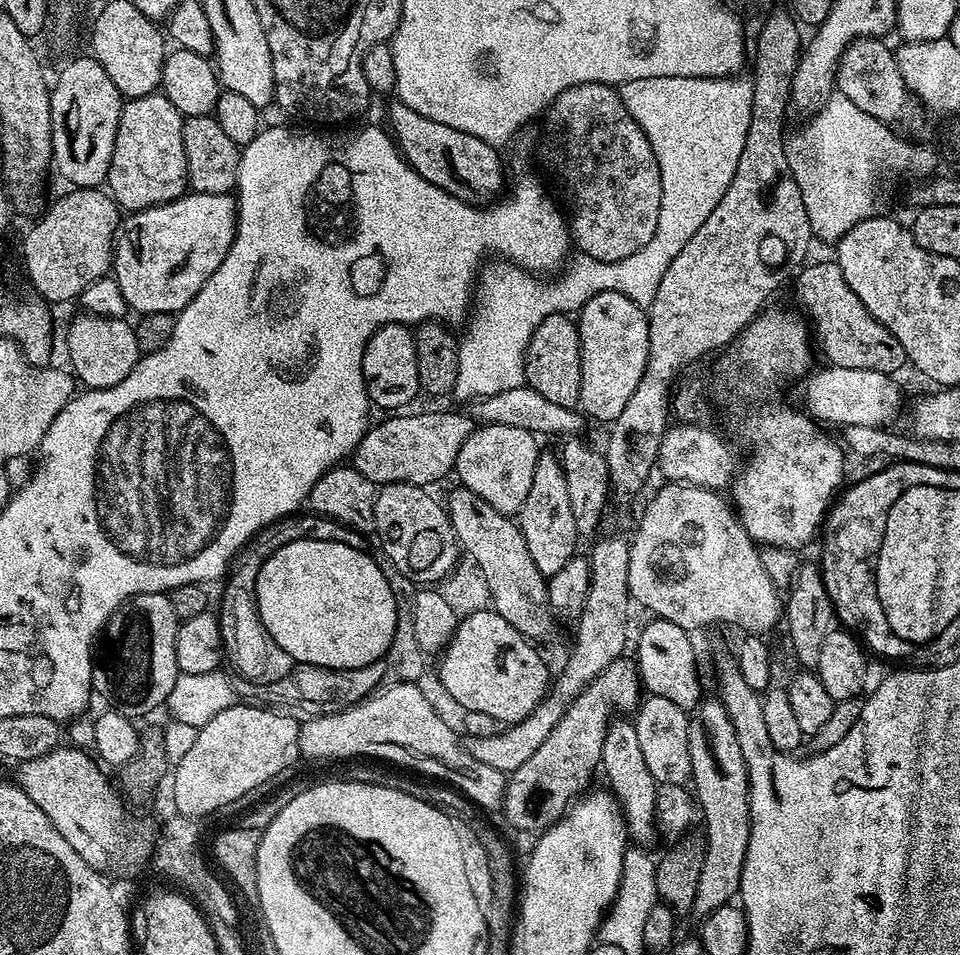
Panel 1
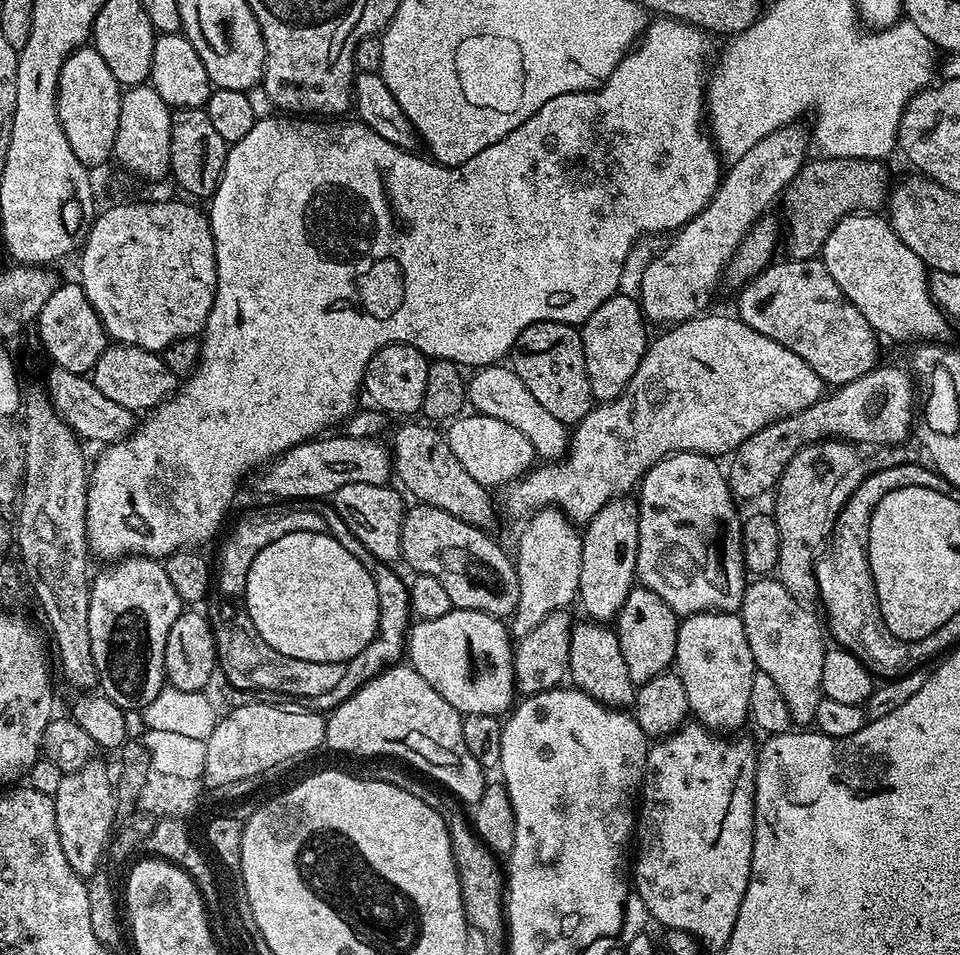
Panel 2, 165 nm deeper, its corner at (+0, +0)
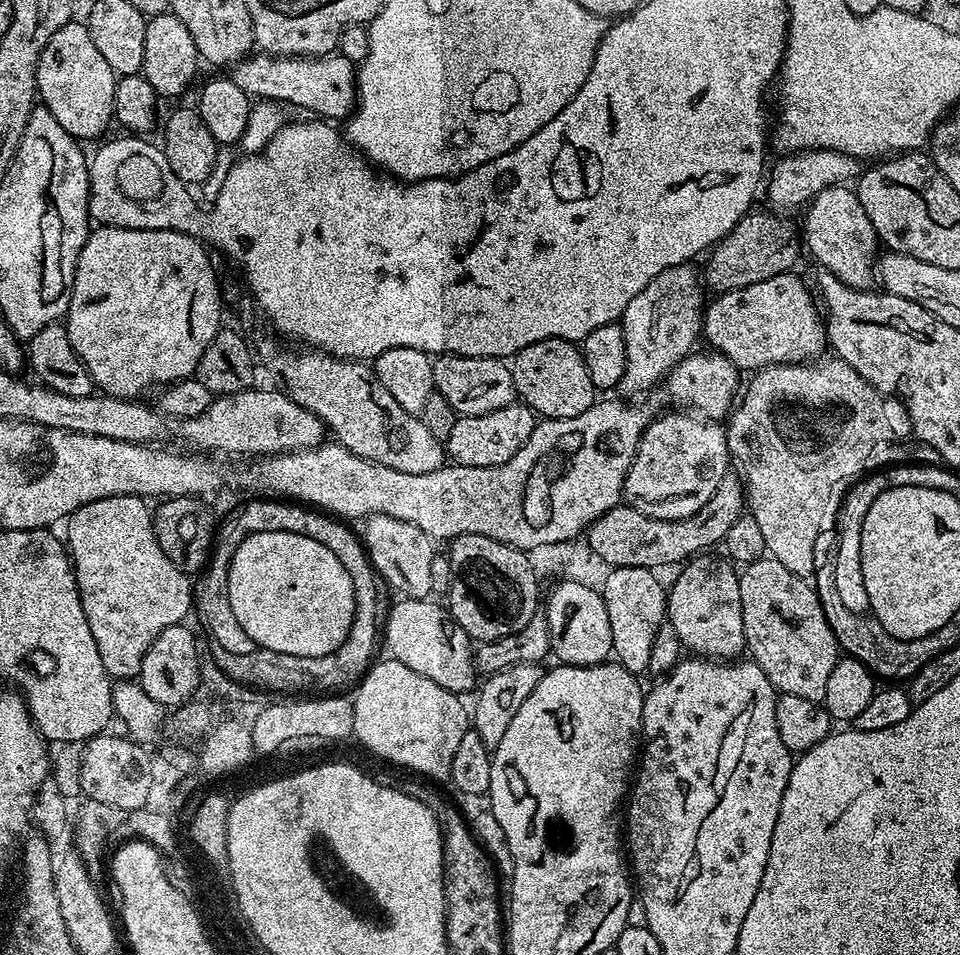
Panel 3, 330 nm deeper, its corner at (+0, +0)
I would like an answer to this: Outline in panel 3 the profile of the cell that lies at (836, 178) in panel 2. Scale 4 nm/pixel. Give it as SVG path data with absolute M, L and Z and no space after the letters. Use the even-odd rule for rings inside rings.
M749 210L747 214L717 244L713 244L707 253L702 280L713 293L719 294L738 290L742 286L754 286L754 282L766 282L766 278L780 276L784 272L795 269L796 259L802 252L802 236L791 224L787 215L775 210L756 212Z

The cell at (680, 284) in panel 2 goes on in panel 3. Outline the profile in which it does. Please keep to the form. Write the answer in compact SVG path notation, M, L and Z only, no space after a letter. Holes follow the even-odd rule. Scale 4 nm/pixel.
M687 263L662 270L662 274L658 274L658 278L654 278L654 282L650 282L650 286L646 286L642 294L637 294L630 301L630 306L626 306L622 317L622 327L626 338L626 370L618 385L619 391L625 392L623 393L625 397L636 398L639 397L636 396L639 392L648 392L655 384L657 387L670 369L692 355L697 347L696 339L698 341L701 339L704 327L706 288L702 283L701 273L697 269L695 272L692 267L691 263Z

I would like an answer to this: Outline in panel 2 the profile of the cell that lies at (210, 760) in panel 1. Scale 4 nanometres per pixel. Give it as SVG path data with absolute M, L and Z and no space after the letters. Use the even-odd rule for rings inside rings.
M240 704L233 712L225 716L223 713L206 742L203 783L212 788L224 788L227 784L248 780L259 772L268 772L287 760L308 756L320 747L323 749L327 719L307 707L292 707L296 708L279 708L276 704Z

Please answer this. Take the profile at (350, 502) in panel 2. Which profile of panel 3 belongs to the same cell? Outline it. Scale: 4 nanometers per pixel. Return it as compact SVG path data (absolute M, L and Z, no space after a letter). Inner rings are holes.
M370 516L363 521L362 548L372 567L376 569L379 579L385 585L397 588L400 594L408 598L428 598L433 595L430 566L434 555L434 541L418 526L402 522L402 518L389 516Z

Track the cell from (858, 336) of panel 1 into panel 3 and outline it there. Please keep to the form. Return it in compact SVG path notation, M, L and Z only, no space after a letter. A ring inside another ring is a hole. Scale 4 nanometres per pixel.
M784 272L780 276L766 278L766 282L754 282L754 286L719 293L716 301L713 304L711 301L704 310L702 336L705 341L708 339L707 347L711 351L721 352L733 366L741 370L759 370L772 364L803 364L821 359L829 347L828 330L821 305L813 289L809 288L796 274Z

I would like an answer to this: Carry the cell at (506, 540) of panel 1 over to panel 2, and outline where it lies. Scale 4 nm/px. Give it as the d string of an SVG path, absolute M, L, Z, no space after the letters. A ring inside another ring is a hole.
M412 422L401 423L404 425L390 439L394 476L395 479L400 479L399 487L409 497L412 495L413 501L446 510L446 514L454 514L473 528L491 529L491 524L496 520L496 508L492 505L493 493L470 478L470 473L462 467L462 462L454 458L454 450L450 450L447 435L441 429L440 432L436 429L439 427L429 426L427 423L408 423Z

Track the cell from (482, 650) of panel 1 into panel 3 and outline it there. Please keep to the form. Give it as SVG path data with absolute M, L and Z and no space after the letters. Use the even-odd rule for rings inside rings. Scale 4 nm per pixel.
M400 598L386 612L382 636L385 641L388 639L391 659L410 666L410 670L418 670L422 678L430 678L430 682L438 682L438 686L446 690L471 693L478 684L473 641L469 640L466 630L458 626L447 607L434 601L432 598Z

